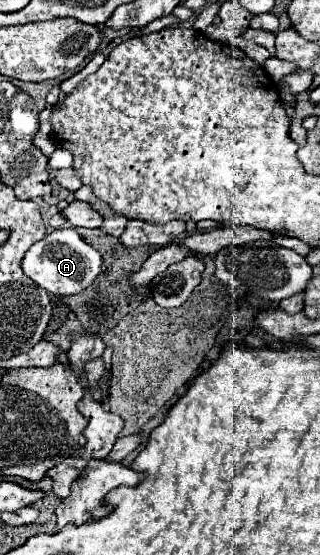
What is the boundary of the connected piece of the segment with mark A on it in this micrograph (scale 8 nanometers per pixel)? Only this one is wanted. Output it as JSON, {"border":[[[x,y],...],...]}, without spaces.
{"border":[[[58,229],[48,233],[44,239],[34,243],[22,259],[24,275],[54,295],[76,295],[78,291],[86,289],[100,273],[100,265],[102,255],[74,229]]]}

